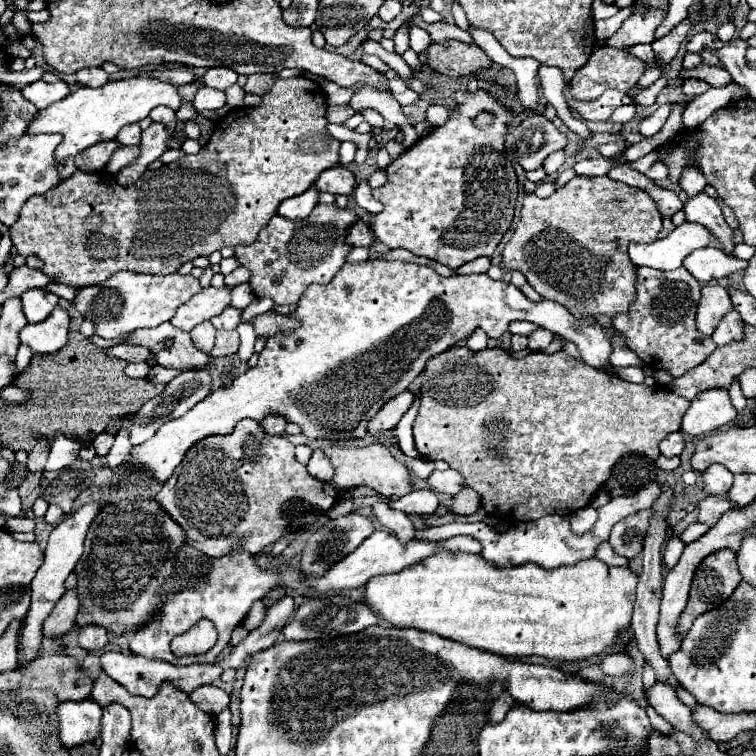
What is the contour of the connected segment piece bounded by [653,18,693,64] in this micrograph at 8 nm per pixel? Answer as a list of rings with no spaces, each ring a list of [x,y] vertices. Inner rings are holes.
[[[687,18],[687,20],[683,20],[681,24],[677,24],[667,36],[655,40],[655,42],[653,42],[653,50],[655,50],[657,58],[661,58],[665,64],[669,64],[671,58],[677,54],[681,42],[685,40],[687,32],[691,30],[691,24],[693,24],[693,20]]]

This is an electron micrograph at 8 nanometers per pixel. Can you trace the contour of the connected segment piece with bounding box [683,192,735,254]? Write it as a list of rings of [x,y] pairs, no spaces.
[[[699,192],[697,196],[691,196],[685,200],[683,212],[689,222],[699,222],[699,224],[707,226],[713,232],[713,236],[717,236],[723,242],[723,250],[727,254],[733,254],[733,246],[735,246],[731,242],[733,230],[725,224],[721,208],[715,202],[715,198],[707,196],[705,192]]]

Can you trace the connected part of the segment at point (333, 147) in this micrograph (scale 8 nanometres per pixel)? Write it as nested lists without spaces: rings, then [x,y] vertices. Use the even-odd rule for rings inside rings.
[[[303,76],[289,78],[289,80],[275,78],[275,84],[263,96],[261,106],[257,106],[257,108],[235,108],[225,118],[215,122],[215,132],[213,132],[211,140],[195,156],[183,156],[181,160],[175,160],[171,164],[161,166],[159,170],[147,170],[131,186],[119,186],[115,176],[107,174],[107,172],[89,174],[89,172],[79,172],[77,170],[71,178],[61,180],[55,188],[51,188],[51,192],[45,192],[45,196],[31,196],[31,200],[27,200],[27,204],[23,204],[19,220],[9,228],[9,232],[13,236],[13,244],[15,244],[15,248],[17,248],[17,252],[21,256],[29,256],[29,254],[39,256],[45,262],[47,276],[53,278],[57,284],[67,284],[67,286],[73,286],[73,288],[95,286],[95,284],[107,280],[111,274],[115,274],[119,270],[129,270],[129,272],[135,272],[135,274],[171,274],[171,272],[177,272],[181,264],[185,264],[185,262],[189,262],[189,260],[193,260],[197,256],[209,256],[211,252],[221,250],[225,246],[249,244],[251,240],[257,238],[257,232],[261,232],[261,228],[267,226],[271,216],[277,214],[277,208],[285,198],[303,194],[317,180],[317,176],[323,170],[339,164],[339,144],[341,142],[327,134],[325,124],[327,124],[325,98],[323,98],[323,92],[321,92],[317,82],[313,82],[309,78],[303,78]]]

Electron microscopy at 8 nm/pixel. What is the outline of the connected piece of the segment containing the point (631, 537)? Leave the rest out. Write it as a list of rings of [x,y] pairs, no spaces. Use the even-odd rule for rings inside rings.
[[[641,510],[637,514],[631,514],[617,522],[609,536],[609,544],[619,556],[635,558],[643,550],[643,540],[647,536],[647,528],[651,522],[653,510]]]

